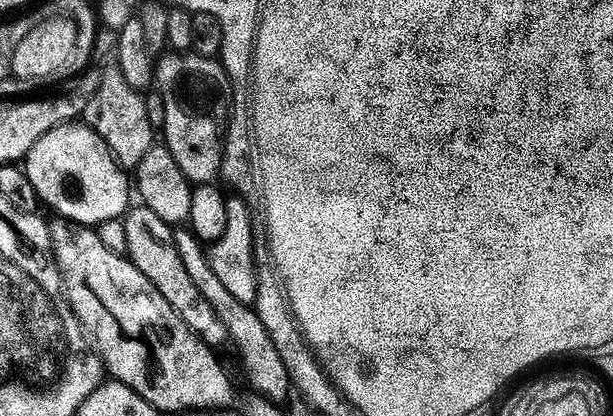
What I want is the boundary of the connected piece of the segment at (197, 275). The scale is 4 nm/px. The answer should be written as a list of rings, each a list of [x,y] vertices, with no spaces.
[[[176,229],[175,243],[177,252],[181,256],[181,264],[185,264],[185,272],[189,272],[189,280],[193,280],[193,284],[197,284],[197,292],[201,292],[201,296],[205,296],[205,300],[209,300],[209,304],[225,324],[230,341],[232,343],[235,341],[239,348],[239,354],[243,357],[243,366],[247,369],[247,378],[251,381],[250,389],[254,393],[262,394],[264,398],[283,400],[287,389],[290,391],[293,386],[291,374],[285,368],[285,364],[281,360],[281,352],[277,352],[265,324],[261,324],[259,314],[248,303],[237,300],[237,296],[231,295],[225,289],[225,284],[221,284],[221,280],[213,272],[213,268],[209,268],[204,243],[200,242],[190,229]]]

